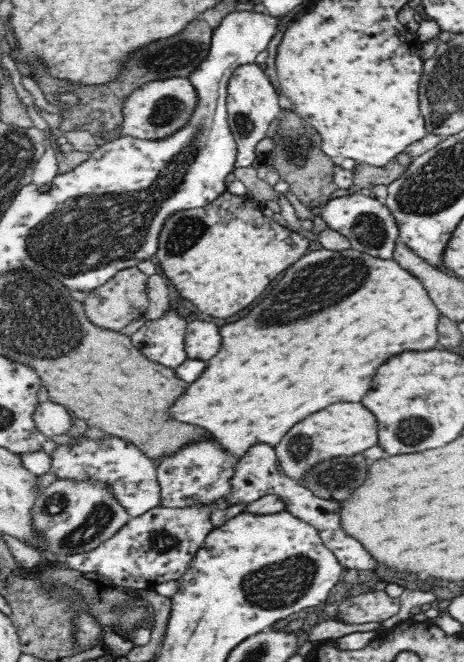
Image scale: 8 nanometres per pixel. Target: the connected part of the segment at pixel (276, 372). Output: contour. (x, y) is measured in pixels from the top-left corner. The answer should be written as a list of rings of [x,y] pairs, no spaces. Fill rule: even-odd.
[[[322,247],[319,250],[308,251],[299,261],[296,261],[290,268],[287,268],[284,276],[286,278],[278,280],[280,282],[278,288],[274,292],[270,292],[266,300],[262,300],[256,308],[254,306],[250,308],[248,316],[244,316],[242,320],[238,320],[234,324],[221,327],[223,343],[220,352],[207,360],[207,367],[205,368],[204,374],[195,383],[191,383],[187,390],[188,394],[184,394],[176,402],[176,408],[172,410],[174,416],[178,420],[186,420],[190,424],[196,424],[196,426],[202,426],[202,428],[210,430],[216,436],[216,442],[204,442],[204,444],[190,446],[190,448],[182,450],[178,456],[174,456],[174,458],[164,460],[164,462],[158,464],[158,480],[162,487],[162,506],[171,506],[172,508],[179,506],[182,508],[182,506],[192,506],[192,504],[200,504],[204,500],[218,498],[220,494],[228,492],[228,480],[232,476],[232,466],[234,465],[232,462],[236,461],[236,456],[242,456],[250,444],[254,444],[256,440],[264,440],[264,442],[275,447],[296,422],[300,422],[302,418],[310,416],[312,412],[318,412],[320,408],[326,408],[328,404],[338,402],[338,400],[360,402],[362,396],[368,392],[370,382],[372,382],[378,366],[382,366],[392,356],[398,356],[398,354],[408,352],[408,350],[412,350],[412,352],[428,352],[428,350],[434,350],[434,346],[438,342],[436,326],[438,326],[438,320],[440,320],[440,309],[436,306],[430,294],[428,294],[428,289],[424,286],[424,281],[420,279],[420,276],[416,276],[415,272],[410,272],[407,268],[404,268],[393,257],[384,258],[382,256],[372,256],[352,247],[344,248],[344,250],[328,250]],[[218,446],[228,448],[234,456],[226,456],[226,452],[222,452]]]

